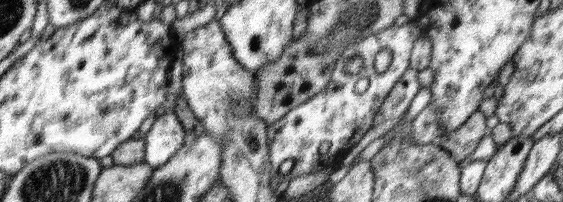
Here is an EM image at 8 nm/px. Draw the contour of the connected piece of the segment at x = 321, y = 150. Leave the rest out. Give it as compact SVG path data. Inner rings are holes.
M415 20L401 26L389 27L376 35L370 35L356 45L349 45L336 61L330 81L324 91L291 109L282 119L267 126L268 159L271 165L271 178L290 181L300 175L318 173L322 169L331 172L341 167L348 152L360 138L372 127L373 117L378 113L384 98L392 91L394 84L409 67L409 59L414 42L422 37L421 27ZM382 49L390 49L392 59L384 73L375 70L375 57ZM360 55L362 68L356 75L347 74L344 65L350 57ZM368 77L369 86L363 93L356 93L354 85L358 79ZM285 161L294 161L294 167L287 175L279 173L279 167Z

